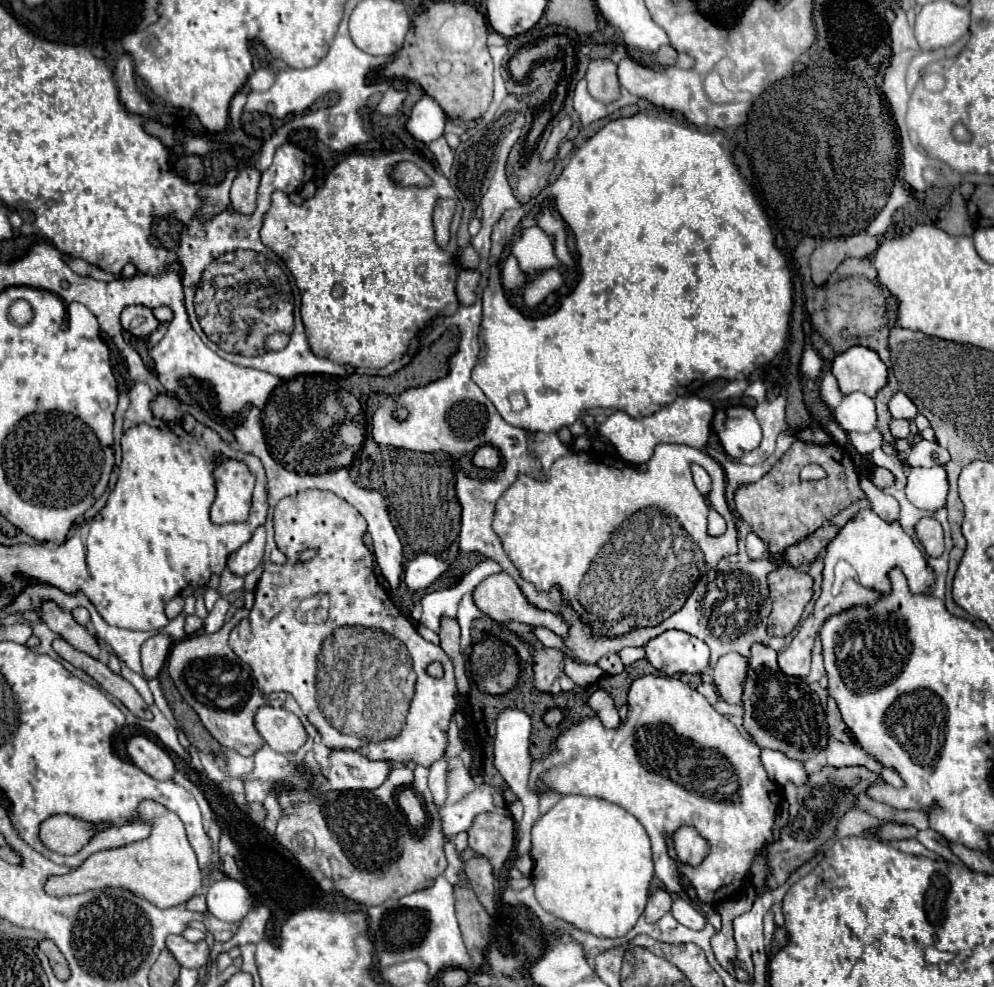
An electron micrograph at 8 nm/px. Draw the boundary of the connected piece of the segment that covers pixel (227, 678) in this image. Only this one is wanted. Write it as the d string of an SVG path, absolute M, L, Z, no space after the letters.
M237 609L235 615L215 633L199 633L177 641L169 653L167 671L183 695L183 699L197 711L205 729L227 749L235 749L237 753L251 757L257 749L265 745L259 731L255 731L255 711L267 701L251 683L249 669L243 667L241 659L229 647L231 629L247 617L249 611Z

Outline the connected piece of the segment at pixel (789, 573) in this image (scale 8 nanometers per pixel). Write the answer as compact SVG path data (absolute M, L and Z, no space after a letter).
M777 559L777 563L783 569L769 575L769 589L773 601L769 633L787 635L793 627L799 625L801 613L813 595L813 579L805 573L799 573L783 559Z

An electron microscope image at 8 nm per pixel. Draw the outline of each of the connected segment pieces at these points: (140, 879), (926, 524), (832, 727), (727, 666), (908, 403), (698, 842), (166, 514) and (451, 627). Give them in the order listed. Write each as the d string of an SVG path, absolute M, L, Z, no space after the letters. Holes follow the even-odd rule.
M143 801L141 805L143 805L143 817L153 823L153 831L147 839L115 849L97 851L77 869L65 875L51 875L51 879L47 879L45 883L47 895L63 897L63 895L79 895L91 889L119 887L119 889L129 889L135 895L163 909L181 905L189 897L193 897L195 891L203 885L203 877L197 865L195 851L191 851L187 835L185 831L181 831L183 823L179 821L177 815L163 809L155 801Z
M923 517L915 525L915 533L929 555L939 557L943 553L943 549L945 549L943 547L943 529L935 517Z
M829 697L827 703L827 723L829 723L829 733L835 735L839 741L847 741L847 743L855 743L855 735L851 735L851 731L847 731L847 725L843 723L837 703Z
M737 653L723 655L713 667L713 681L717 693L727 703L741 703L741 685L747 671L747 659Z
M897 391L893 397L891 397L891 401L889 401L889 411L891 411L891 415L893 415L893 419L915 419L915 415L917 415L917 407L913 405L913 401L905 395L905 393L901 393L901 391Z
M679 827L673 833L673 841L681 863L699 867L699 863L707 857L707 839L703 839L695 827Z
M189 413L181 417L181 423L165 423L165 427L151 427L147 423L139 423L123 433L121 439L123 461L119 467L119 477L115 489L109 495L107 505L101 509L103 519L109 519L117 533L117 549L121 557L121 565L117 565L115 575L103 575L101 583L85 585L85 595L91 599L99 615L115 627L153 631L163 629L167 625L165 603L177 597L185 587L205 587L213 573L221 575L227 567L227 555L237 551L243 543L247 543L255 531L255 527L265 525L267 517L267 477L259 457L243 451L231 449L227 441L223 441L213 429L193 419ZM215 453L223 453L227 457L243 459L245 463L255 463L255 495L251 517L243 525L215 525L209 519L209 509L213 501L213 467L211 457Z
M453 617L441 619L439 639L441 639L441 647L445 649L445 653L453 659L457 687L465 695L469 691L469 681L467 681L467 675L465 675L465 659L463 659L463 653L459 649L459 623Z

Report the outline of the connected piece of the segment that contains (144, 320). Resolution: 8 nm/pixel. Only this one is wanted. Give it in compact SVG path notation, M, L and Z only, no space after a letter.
M131 305L131 307L123 309L121 325L129 333L133 333L135 337L143 339L143 337L147 337L151 331L155 331L159 327L159 321L153 317L151 309L147 309L143 305Z

